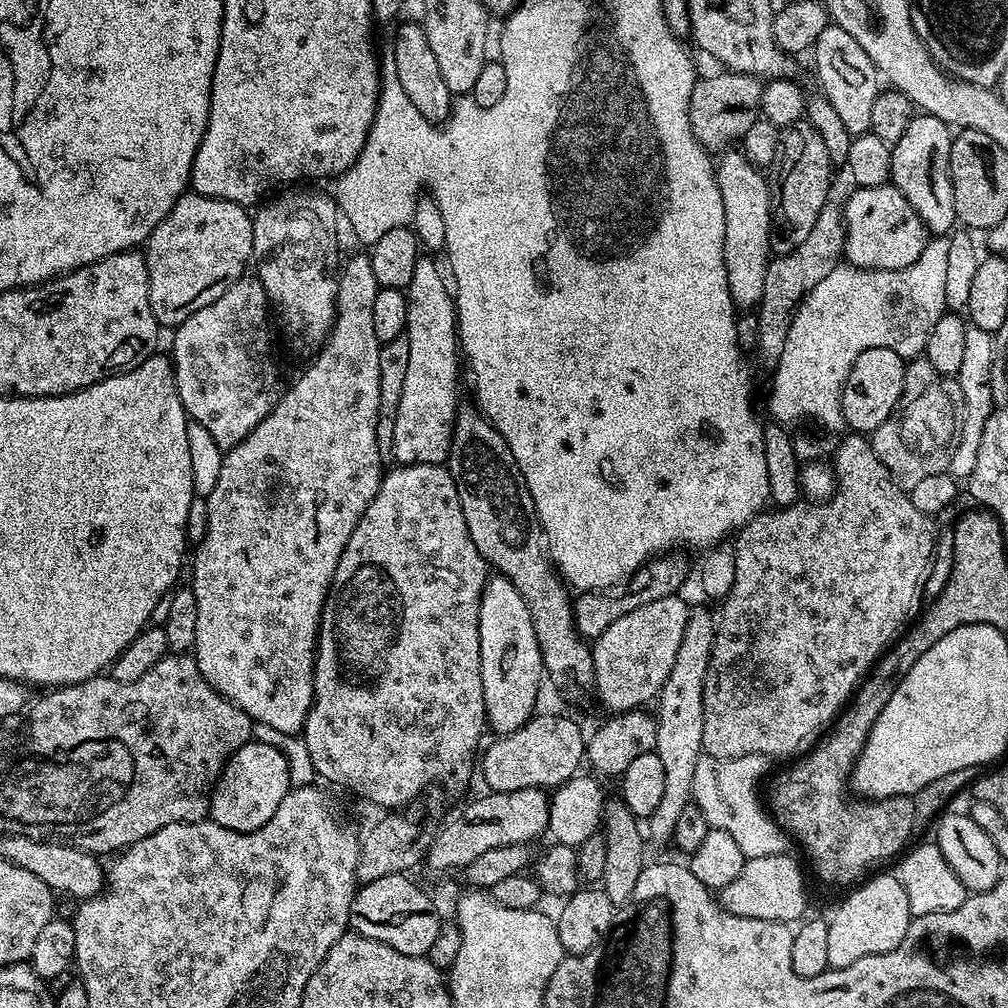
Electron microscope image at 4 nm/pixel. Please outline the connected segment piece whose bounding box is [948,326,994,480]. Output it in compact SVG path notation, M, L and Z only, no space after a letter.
M967 327L964 357L956 375L959 388L962 390L964 414L961 420L960 435L948 463L949 475L957 480L964 480L971 474L977 458L980 438L982 438L985 422L992 413L992 387L990 386L990 370L993 364L993 335L977 328Z

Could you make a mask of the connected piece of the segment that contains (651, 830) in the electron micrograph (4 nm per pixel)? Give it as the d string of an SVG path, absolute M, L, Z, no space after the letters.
M693 607L688 613L686 634L682 636L682 646L678 646L678 655L674 658L674 667L670 669L670 678L660 688L658 703L654 708L656 717L656 746L658 758L666 770L666 794L658 802L654 814L646 818L646 836L656 844L668 844L674 834L682 809L693 803L692 787L694 770L698 766L704 743L702 726L704 725L704 679L708 663L712 657L712 647L716 641L718 624L704 608Z

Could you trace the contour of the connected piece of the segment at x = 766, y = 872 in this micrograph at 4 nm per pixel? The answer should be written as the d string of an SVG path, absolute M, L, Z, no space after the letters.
M779 852L766 858L745 859L742 874L719 889L720 907L730 914L738 914L738 918L762 918L787 925L791 925L792 920L799 921L808 908L808 888L804 885L804 872L799 862L788 855Z

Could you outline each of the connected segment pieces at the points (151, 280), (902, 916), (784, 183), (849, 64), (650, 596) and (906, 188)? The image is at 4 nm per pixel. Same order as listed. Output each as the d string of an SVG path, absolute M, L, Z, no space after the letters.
M185 191L146 241L150 310L154 310L156 323L175 329L194 310L222 298L229 286L245 275L253 242L252 216L245 205Z
M894 874L880 875L873 875L853 887L847 893L849 896L837 906L836 913L830 916L829 969L845 968L870 954L886 954L899 946L902 938L906 938L906 930L913 918L910 902L906 902L906 890L902 890L902 882Z
M807 122L790 124L780 128L780 150L774 165L774 187L772 188L772 251L779 254L794 250L798 242L814 230L822 206L830 199L828 183L832 180L834 165L828 156L826 142L818 130Z
M829 23L822 30L822 34L818 34L814 45L815 52L816 76L820 79L819 91L834 106L848 133L855 138L863 132L871 132L870 117L874 102L882 91L882 77L874 62L870 62L870 54L866 54L866 50L862 50L862 46L858 46L858 42L854 42L854 38L846 34L846 30L834 23Z
M661 554L643 564L637 572L632 573L630 583L627 585L628 592L622 593L621 596L608 596L612 594L604 590L579 593L572 601L576 633L585 641L595 642L606 630L606 626L618 622L622 614L630 614L630 610L638 610L638 606L658 602L658 598L677 595L688 576L688 564L682 557L676 555L680 554Z
M923 114L913 115L910 126L891 145L891 183L914 206L916 213L932 234L951 233L957 223L954 210L954 186L948 169L950 146L954 132L938 118Z

